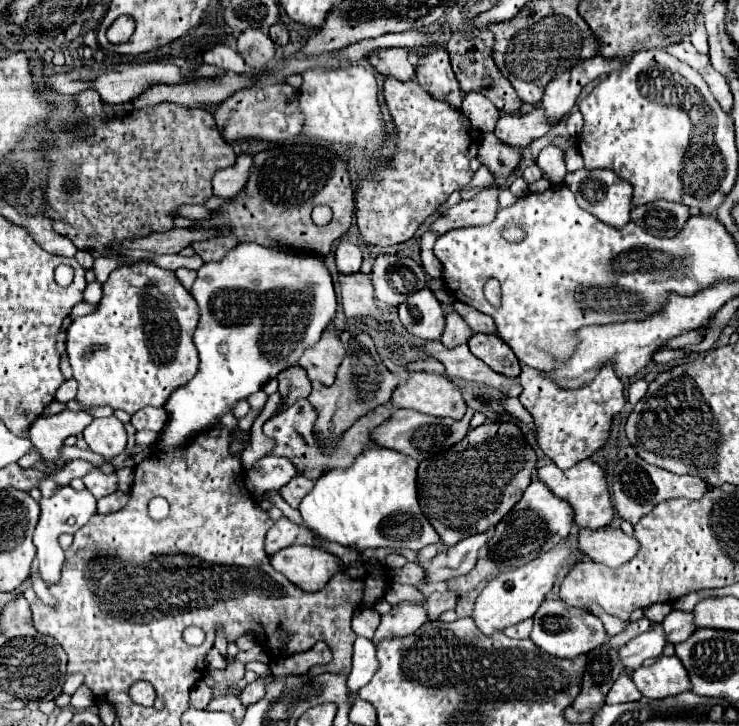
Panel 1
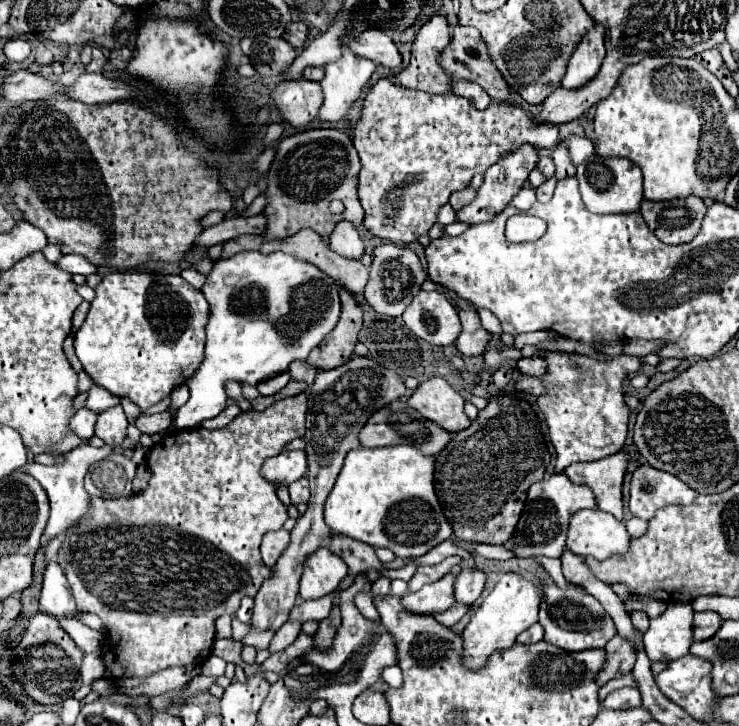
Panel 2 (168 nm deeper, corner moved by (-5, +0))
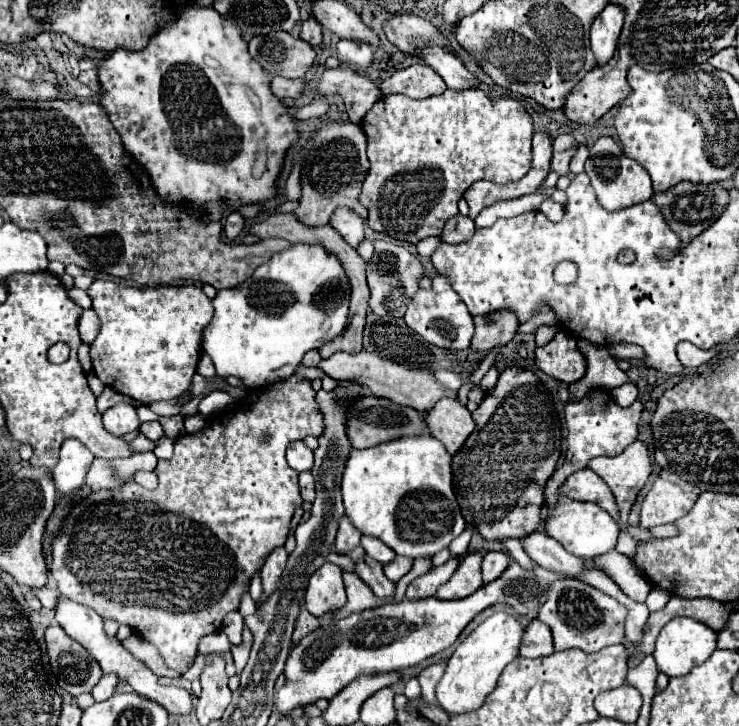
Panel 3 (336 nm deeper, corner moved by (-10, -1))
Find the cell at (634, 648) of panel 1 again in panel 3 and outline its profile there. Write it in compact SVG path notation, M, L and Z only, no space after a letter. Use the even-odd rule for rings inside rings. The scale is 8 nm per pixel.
M675 617L675 621L669 621L659 631L653 659L657 661L657 667L661 673L669 677L679 677L679 675L689 673L695 665L701 665L703 661L707 661L715 649L717 649L717 633L713 629L689 617Z

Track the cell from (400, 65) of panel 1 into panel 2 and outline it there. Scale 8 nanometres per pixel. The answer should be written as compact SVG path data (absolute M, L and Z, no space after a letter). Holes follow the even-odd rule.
M370 28L366 32L350 32L350 34L346 34L344 44L352 52L356 52L358 56L364 56L376 64L382 64L388 68L402 66L402 58L398 54L398 48L384 30Z

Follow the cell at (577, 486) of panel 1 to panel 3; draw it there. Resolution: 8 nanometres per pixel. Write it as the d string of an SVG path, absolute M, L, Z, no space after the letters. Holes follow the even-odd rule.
M635 441L635 443L631 443L621 455L617 455L617 457L595 457L595 459L589 461L587 467L591 467L591 471L595 471L595 473L609 485L609 489L613 491L615 501L617 501L617 509L619 509L619 519L621 519L625 531L627 531L631 537L639 539L639 541L641 541L641 539L651 539L651 535L649 535L647 531L641 531L641 529L631 527L631 525L627 523L627 515L629 515L629 511L631 511L631 507L633 507L633 503L635 503L635 497L637 497L637 493L641 491L641 487L645 485L645 481L647 481L647 477L651 475L651 471L653 471L653 469L651 469L651 459L649 459L647 445L645 445L643 441Z

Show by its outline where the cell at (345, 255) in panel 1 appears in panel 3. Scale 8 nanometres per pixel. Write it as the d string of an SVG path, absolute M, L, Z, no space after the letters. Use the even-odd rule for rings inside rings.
M337 209L331 217L331 227L337 229L337 233L345 239L345 243L351 245L353 249L365 239L363 219L355 215L351 209Z

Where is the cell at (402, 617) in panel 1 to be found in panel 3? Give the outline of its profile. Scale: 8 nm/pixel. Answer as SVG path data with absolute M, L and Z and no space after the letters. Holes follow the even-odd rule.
M467 553L457 571L453 573L453 577L441 585L435 593L437 599L463 599L463 597L469 597L471 593L475 593L479 587L481 587L481 553Z

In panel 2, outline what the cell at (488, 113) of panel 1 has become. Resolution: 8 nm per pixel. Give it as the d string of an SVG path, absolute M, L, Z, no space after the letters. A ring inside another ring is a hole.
M450 78L450 82L452 82L452 92L456 92L458 96L470 100L480 110L484 110L492 102L490 96L486 96L486 92L482 92L482 88L474 82L466 82L462 78Z

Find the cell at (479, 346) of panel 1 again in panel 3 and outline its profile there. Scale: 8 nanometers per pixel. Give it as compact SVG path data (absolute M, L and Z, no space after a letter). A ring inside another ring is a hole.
M561 329L551 343L535 349L535 365L539 371L565 385L571 385L585 377L587 369L585 357L577 349L577 339Z

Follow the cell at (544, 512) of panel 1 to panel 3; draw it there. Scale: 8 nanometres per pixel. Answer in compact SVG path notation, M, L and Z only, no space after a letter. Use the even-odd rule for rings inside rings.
M591 469L575 471L573 475L569 475L567 481L559 487L559 493L563 497L571 497L575 501L593 501L599 507L603 507L607 513L617 517L615 497L613 497L611 489Z

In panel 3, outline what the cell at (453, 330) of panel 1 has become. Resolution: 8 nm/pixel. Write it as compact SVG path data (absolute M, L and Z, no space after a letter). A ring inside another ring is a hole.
M495 311L489 315L473 317L475 335L471 341L471 349L475 353L487 353L493 347L505 345L517 333L517 317L511 311Z

